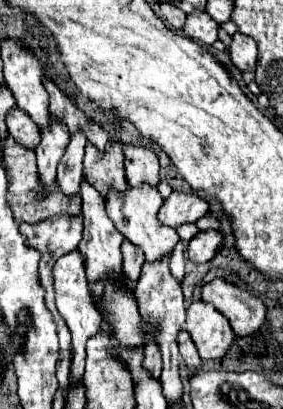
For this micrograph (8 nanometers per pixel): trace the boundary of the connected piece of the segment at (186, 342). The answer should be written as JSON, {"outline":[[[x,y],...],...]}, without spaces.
{"outline":[[[181,331],[177,341],[179,341],[179,353],[181,353],[185,365],[187,365],[189,369],[199,369],[201,357],[199,357],[199,353],[197,353],[197,347],[195,347],[191,335],[189,335],[187,331]]]}

